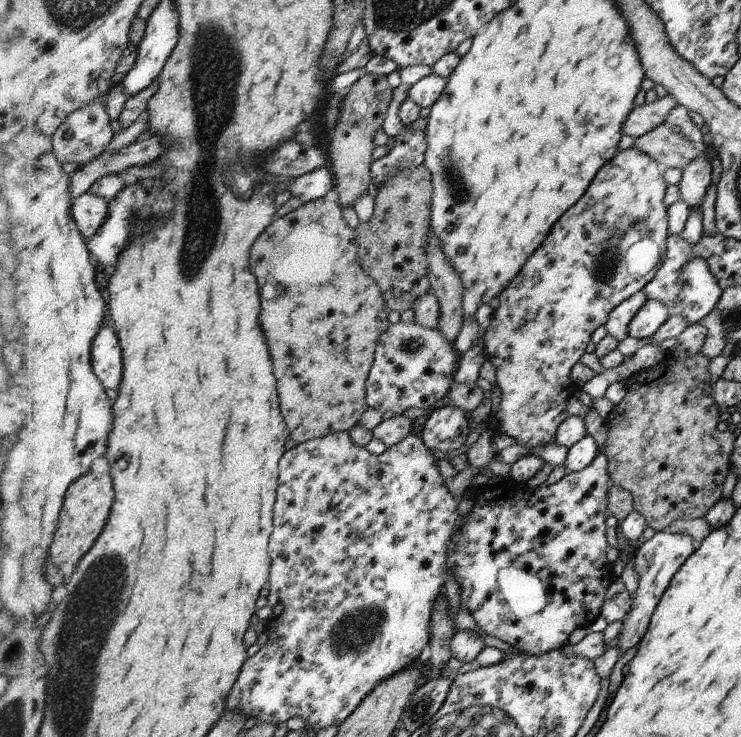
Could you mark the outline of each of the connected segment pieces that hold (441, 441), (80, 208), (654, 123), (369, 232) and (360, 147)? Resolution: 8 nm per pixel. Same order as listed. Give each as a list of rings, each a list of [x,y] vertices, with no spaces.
[[[456,406],[434,408],[423,426],[422,440],[432,451],[452,452],[462,447],[470,431],[469,415]]]
[[[89,191],[75,200],[75,218],[88,240],[101,232],[111,216],[110,200]]]
[[[667,95],[659,98],[653,104],[642,104],[628,116],[626,126],[623,128],[623,135],[638,139],[644,134],[651,132],[654,128],[661,126],[673,107],[676,107],[677,101]]]
[[[423,166],[412,171],[397,171],[378,188],[372,219],[355,229],[359,264],[379,286],[390,311],[401,313],[412,309],[413,305],[408,302],[427,295],[431,286],[428,284],[427,241],[431,232],[432,194],[431,175]]]
[[[367,73],[347,90],[348,94],[339,102],[339,116],[330,132],[330,164],[335,178],[335,187],[339,203],[344,207],[353,207],[355,201],[368,195],[371,181],[372,154],[375,149],[375,133],[382,128],[385,117],[393,100],[393,89],[384,76]]]

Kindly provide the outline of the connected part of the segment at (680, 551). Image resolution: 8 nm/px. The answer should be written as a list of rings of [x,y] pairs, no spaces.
[[[656,531],[656,534],[646,540],[638,552],[634,560],[634,571],[638,574],[638,588],[631,598],[631,610],[628,612],[626,619],[622,620],[622,630],[617,636],[620,658],[631,648],[634,648],[643,641],[643,637],[647,635],[647,629],[650,627],[655,609],[659,607],[661,600],[671,581],[680,568],[687,563],[688,556],[692,556],[694,546],[692,546],[692,538],[686,534],[666,534],[663,531]]]

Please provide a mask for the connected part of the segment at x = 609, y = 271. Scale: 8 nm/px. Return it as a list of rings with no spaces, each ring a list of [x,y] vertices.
[[[635,146],[618,152],[615,159],[606,164],[595,177],[591,187],[587,189],[588,196],[584,196],[584,200],[580,200],[580,204],[576,204],[576,208],[572,208],[572,212],[568,212],[568,216],[564,216],[564,220],[560,220],[560,224],[556,224],[556,228],[552,228],[552,236],[548,236],[548,240],[544,240],[544,244],[534,252],[532,260],[528,260],[524,264],[519,275],[507,285],[503,293],[498,295],[501,305],[494,314],[493,322],[486,330],[483,344],[485,345],[487,360],[496,367],[495,386],[498,388],[498,392],[495,399],[498,400],[499,406],[493,412],[494,420],[498,422],[499,434],[506,434],[514,438],[515,444],[532,449],[533,447],[556,443],[555,435],[558,426],[567,418],[564,410],[566,410],[566,398],[568,396],[564,392],[566,392],[566,386],[570,384],[570,370],[586,353],[586,347],[591,342],[595,330],[600,326],[605,326],[611,313],[624,300],[630,299],[642,291],[658,275],[666,253],[668,228],[666,228],[666,206],[662,202],[667,182],[664,182],[656,164],[651,157],[640,152]]]

